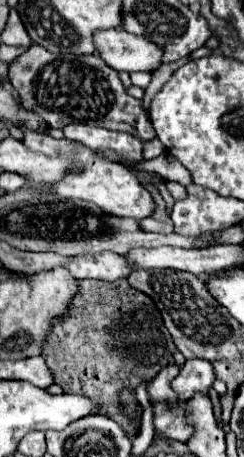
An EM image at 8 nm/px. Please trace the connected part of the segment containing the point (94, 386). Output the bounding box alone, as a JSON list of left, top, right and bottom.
[41,278,177,438]

